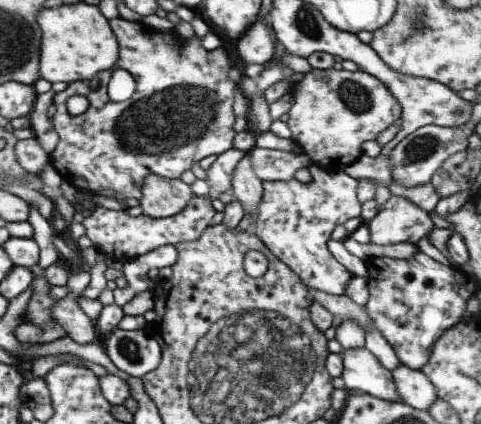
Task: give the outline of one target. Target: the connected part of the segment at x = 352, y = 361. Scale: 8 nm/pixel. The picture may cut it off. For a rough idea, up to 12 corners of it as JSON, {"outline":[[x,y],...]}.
{"outline":[[367,348],[341,352],[345,387],[401,401],[392,372]]}

